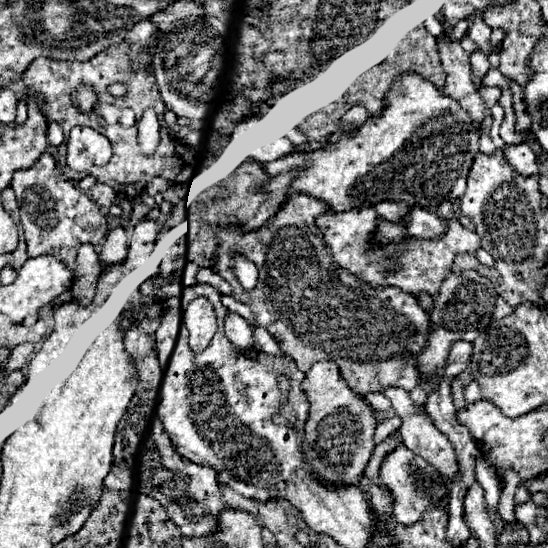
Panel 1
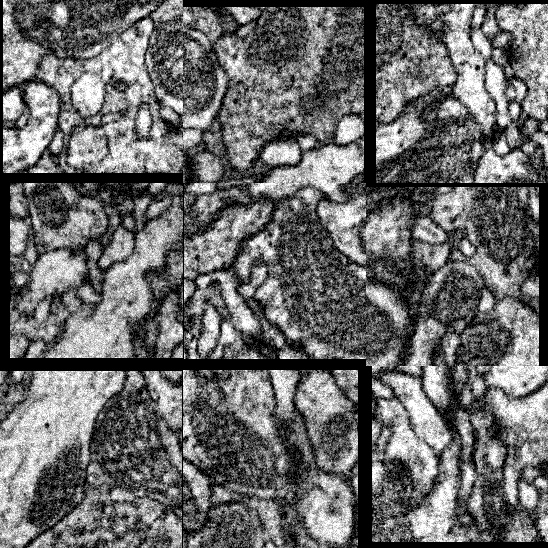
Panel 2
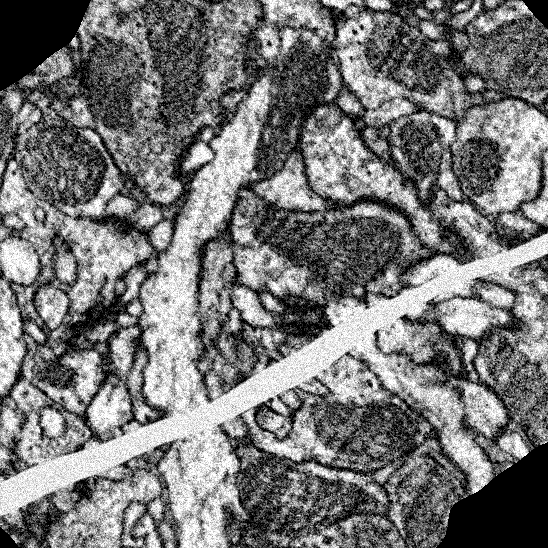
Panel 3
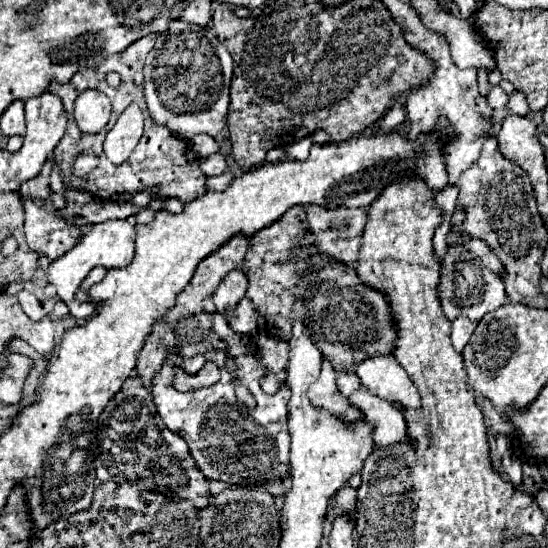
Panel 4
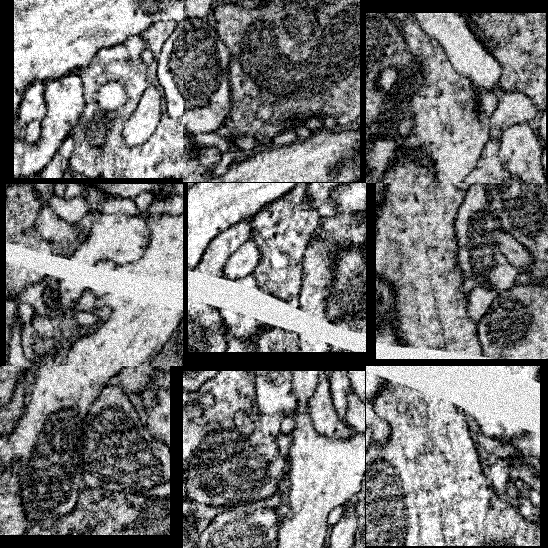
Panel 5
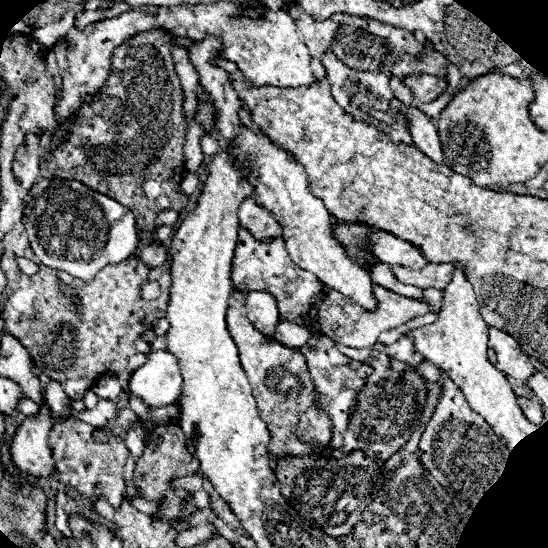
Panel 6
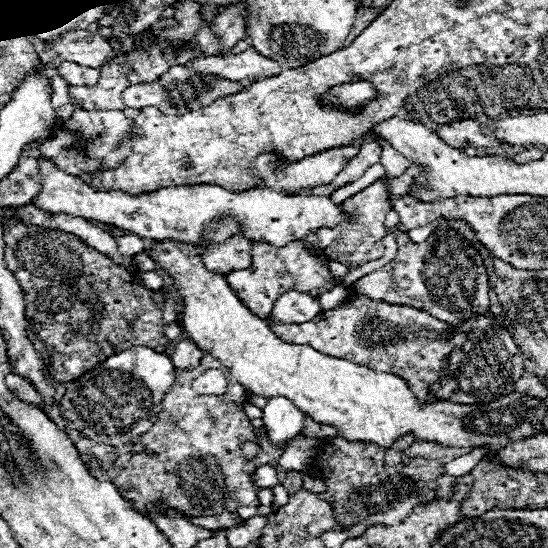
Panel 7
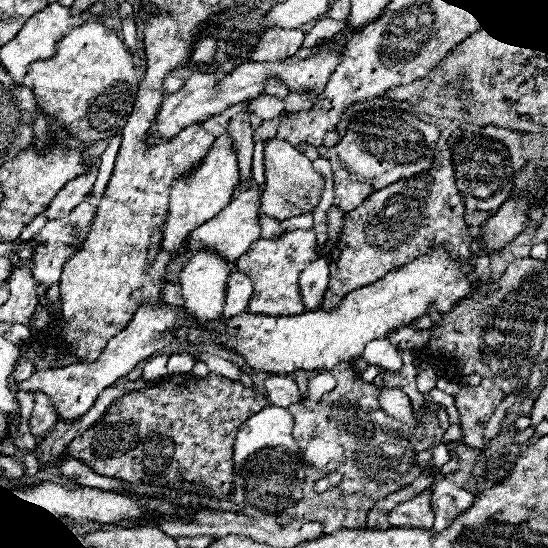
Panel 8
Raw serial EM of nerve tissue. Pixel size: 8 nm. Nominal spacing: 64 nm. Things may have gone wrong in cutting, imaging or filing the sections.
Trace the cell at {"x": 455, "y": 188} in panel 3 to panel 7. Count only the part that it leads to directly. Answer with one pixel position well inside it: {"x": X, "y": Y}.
{"x": 238, "y": 67}

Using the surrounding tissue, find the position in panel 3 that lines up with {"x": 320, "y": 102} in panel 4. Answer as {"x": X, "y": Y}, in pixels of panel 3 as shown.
{"x": 188, "y": 105}

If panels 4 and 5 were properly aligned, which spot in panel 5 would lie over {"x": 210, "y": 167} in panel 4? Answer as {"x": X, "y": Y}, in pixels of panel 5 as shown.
{"x": 206, "y": 158}

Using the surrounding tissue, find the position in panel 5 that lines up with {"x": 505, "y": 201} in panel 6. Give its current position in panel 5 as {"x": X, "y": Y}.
{"x": 458, "y": 431}

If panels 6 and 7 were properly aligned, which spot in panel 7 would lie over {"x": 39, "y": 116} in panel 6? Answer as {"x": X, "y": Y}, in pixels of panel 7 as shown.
{"x": 5, "y": 364}

